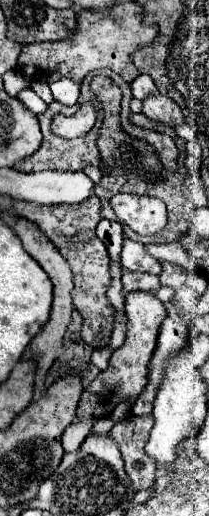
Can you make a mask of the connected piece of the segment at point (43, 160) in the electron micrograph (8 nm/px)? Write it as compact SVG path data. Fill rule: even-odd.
M54 101L48 111L44 115L40 115L40 127L42 127L42 135L44 135L44 141L42 141L42 147L28 159L20 161L16 167L24 173L34 173L34 171L44 171L44 169L56 169L56 171L82 171L86 169L88 165L96 165L100 169L104 169L104 163L102 163L102 157L100 157L100 151L96 147L96 139L98 139L98 129L102 125L102 109L98 107L96 109L96 125L82 137L76 137L76 139L62 139L58 137L56 133L52 133L50 125L52 125L52 119L60 113L60 111L68 111L64 105L60 105L58 101Z

